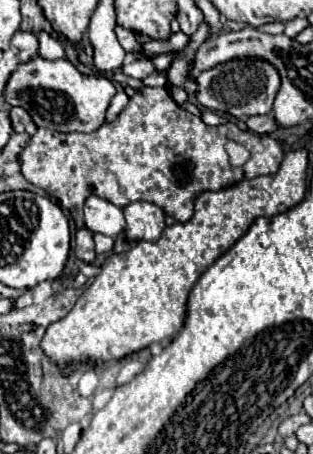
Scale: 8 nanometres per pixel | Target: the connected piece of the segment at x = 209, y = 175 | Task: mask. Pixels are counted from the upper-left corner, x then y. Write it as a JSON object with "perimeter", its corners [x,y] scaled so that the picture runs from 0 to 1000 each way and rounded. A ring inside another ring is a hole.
{"perimeter":[[[457,192],[412,218],[412,231],[361,271],[329,271],[297,293],[169,293],[157,284],[118,284],[118,293],[93,306],[61,350],[67,350],[73,390],[112,412],[137,416],[176,443],[188,443],[188,452],[227,469],[227,478],[240,482],[243,498],[252,502],[272,498],[265,469],[272,438],[291,430],[342,438],[387,460],[425,443],[476,443],[514,456],[559,487],[591,491],[610,482],[623,438],[642,425],[706,421],[706,416],[744,412],[751,403],[776,394],[872,385],[891,377],[904,341],[911,341],[904,315],[885,306],[866,306],[859,297],[776,289],[751,271],[668,280],[636,258],[572,236],[546,218],[534,192]],[[732,306],[776,315],[802,333],[802,350],[770,372],[744,372],[732,363],[732,346],[719,333],[719,315]]]}

